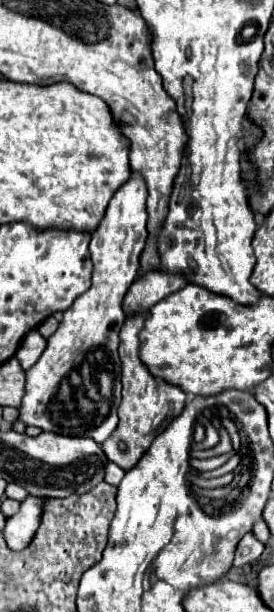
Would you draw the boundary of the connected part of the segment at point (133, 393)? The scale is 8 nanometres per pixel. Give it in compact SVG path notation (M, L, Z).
M145 310L141 314L137 312L137 314L127 316L123 322L121 346L119 346L119 356L121 356L121 364L123 364L123 378L121 378L123 400L119 406L119 424L117 424L115 432L111 434L111 438L101 444L107 458L111 462L115 462L117 466L121 466L123 470L133 468L139 462L141 450L147 450L151 446L151 442L155 440L155 436L165 430L167 422L181 414L185 400L187 400L185 392L179 386L153 378L149 368L139 358L139 348L141 348L139 332L143 330L147 316L149 316L149 312Z

